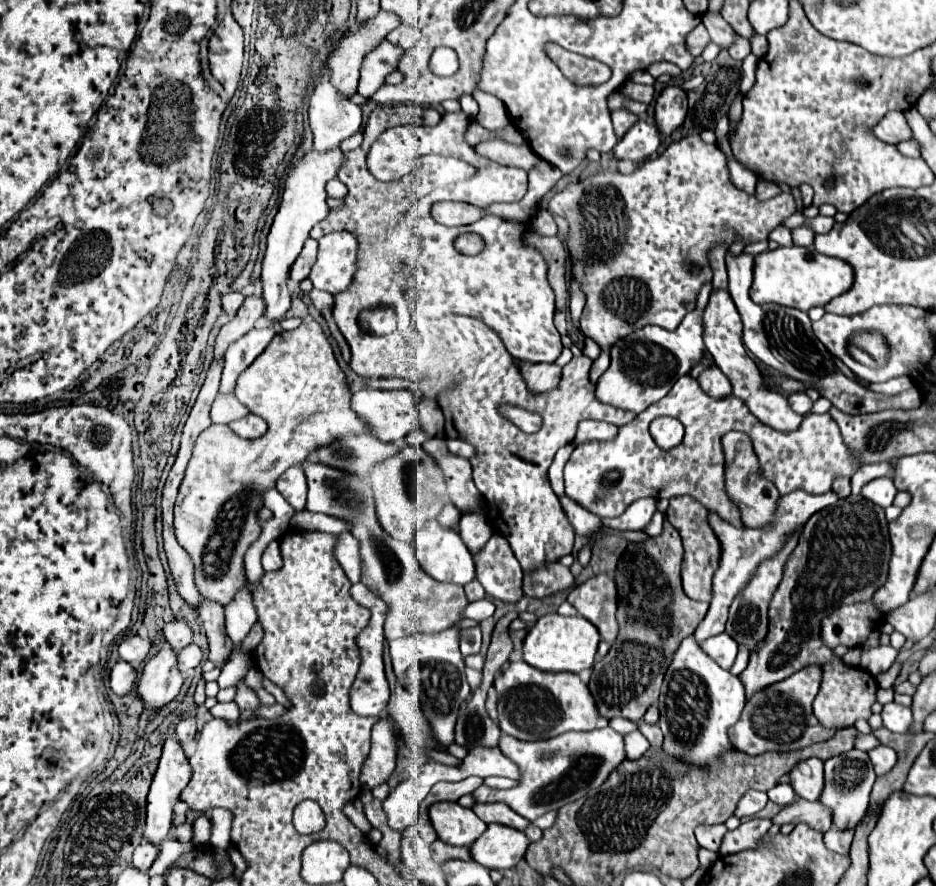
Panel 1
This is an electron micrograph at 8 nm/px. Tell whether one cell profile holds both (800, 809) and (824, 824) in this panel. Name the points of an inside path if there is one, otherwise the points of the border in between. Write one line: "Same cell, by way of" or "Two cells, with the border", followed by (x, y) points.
Same cell, by way of (816, 814)

